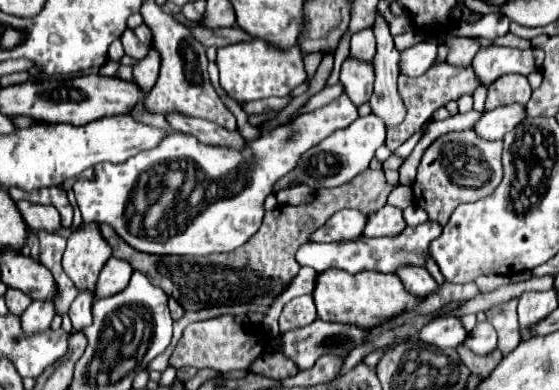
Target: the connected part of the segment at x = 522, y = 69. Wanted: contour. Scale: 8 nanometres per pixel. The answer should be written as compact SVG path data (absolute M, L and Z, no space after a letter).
M483 46L473 58L473 72L481 86L491 86L499 76L523 74L541 70L543 50L539 48L509 48L509 46Z

